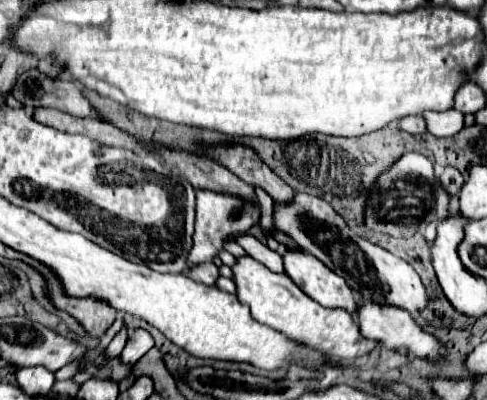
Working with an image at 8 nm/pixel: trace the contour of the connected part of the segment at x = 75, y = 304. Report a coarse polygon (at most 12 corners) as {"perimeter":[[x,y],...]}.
{"perimeter":[[52,270],[46,278],[54,306],[78,318],[90,336],[116,320],[110,304],[68,296]]}

